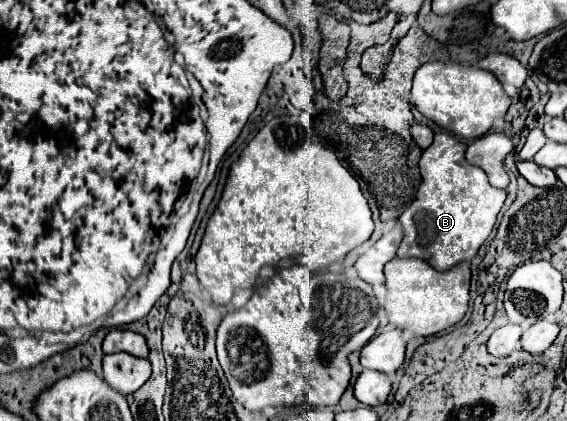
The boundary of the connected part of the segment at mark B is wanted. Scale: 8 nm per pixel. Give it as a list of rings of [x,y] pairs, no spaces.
[[[439,132],[423,152],[419,160],[423,182],[411,206],[399,216],[405,234],[397,252],[401,258],[421,258],[435,270],[447,270],[463,260],[471,262],[491,234],[505,202],[505,190],[493,188],[485,172],[465,160],[465,150],[467,146],[461,140]]]

